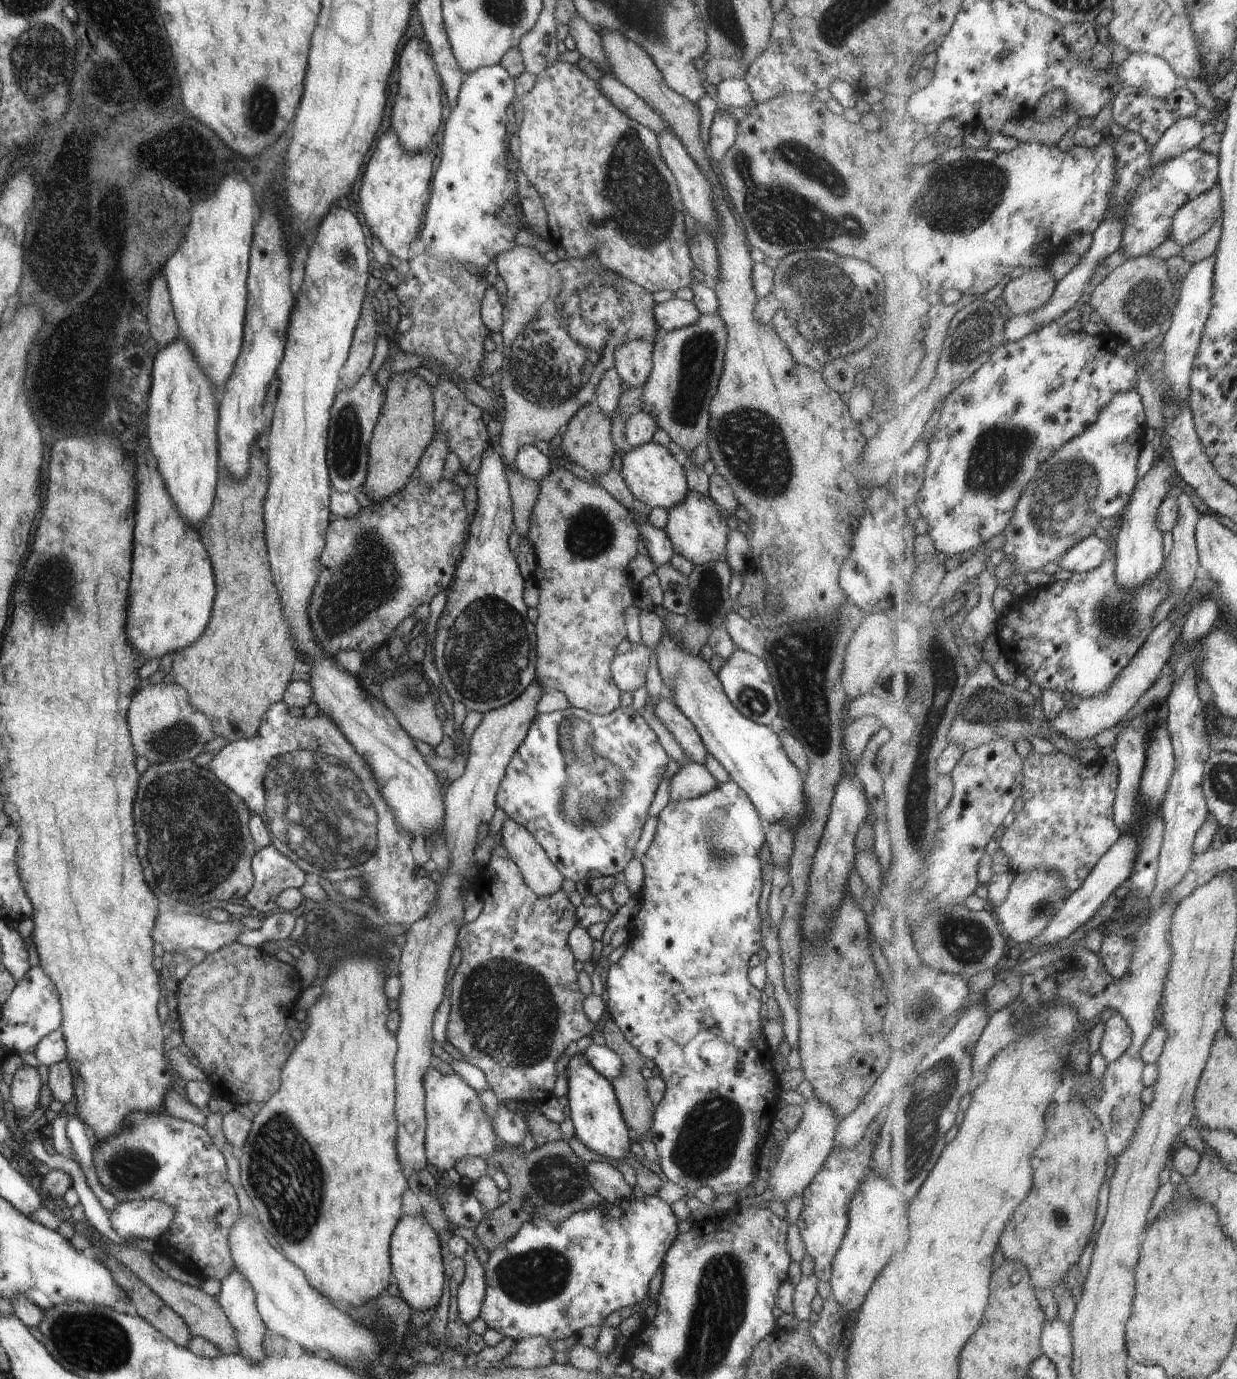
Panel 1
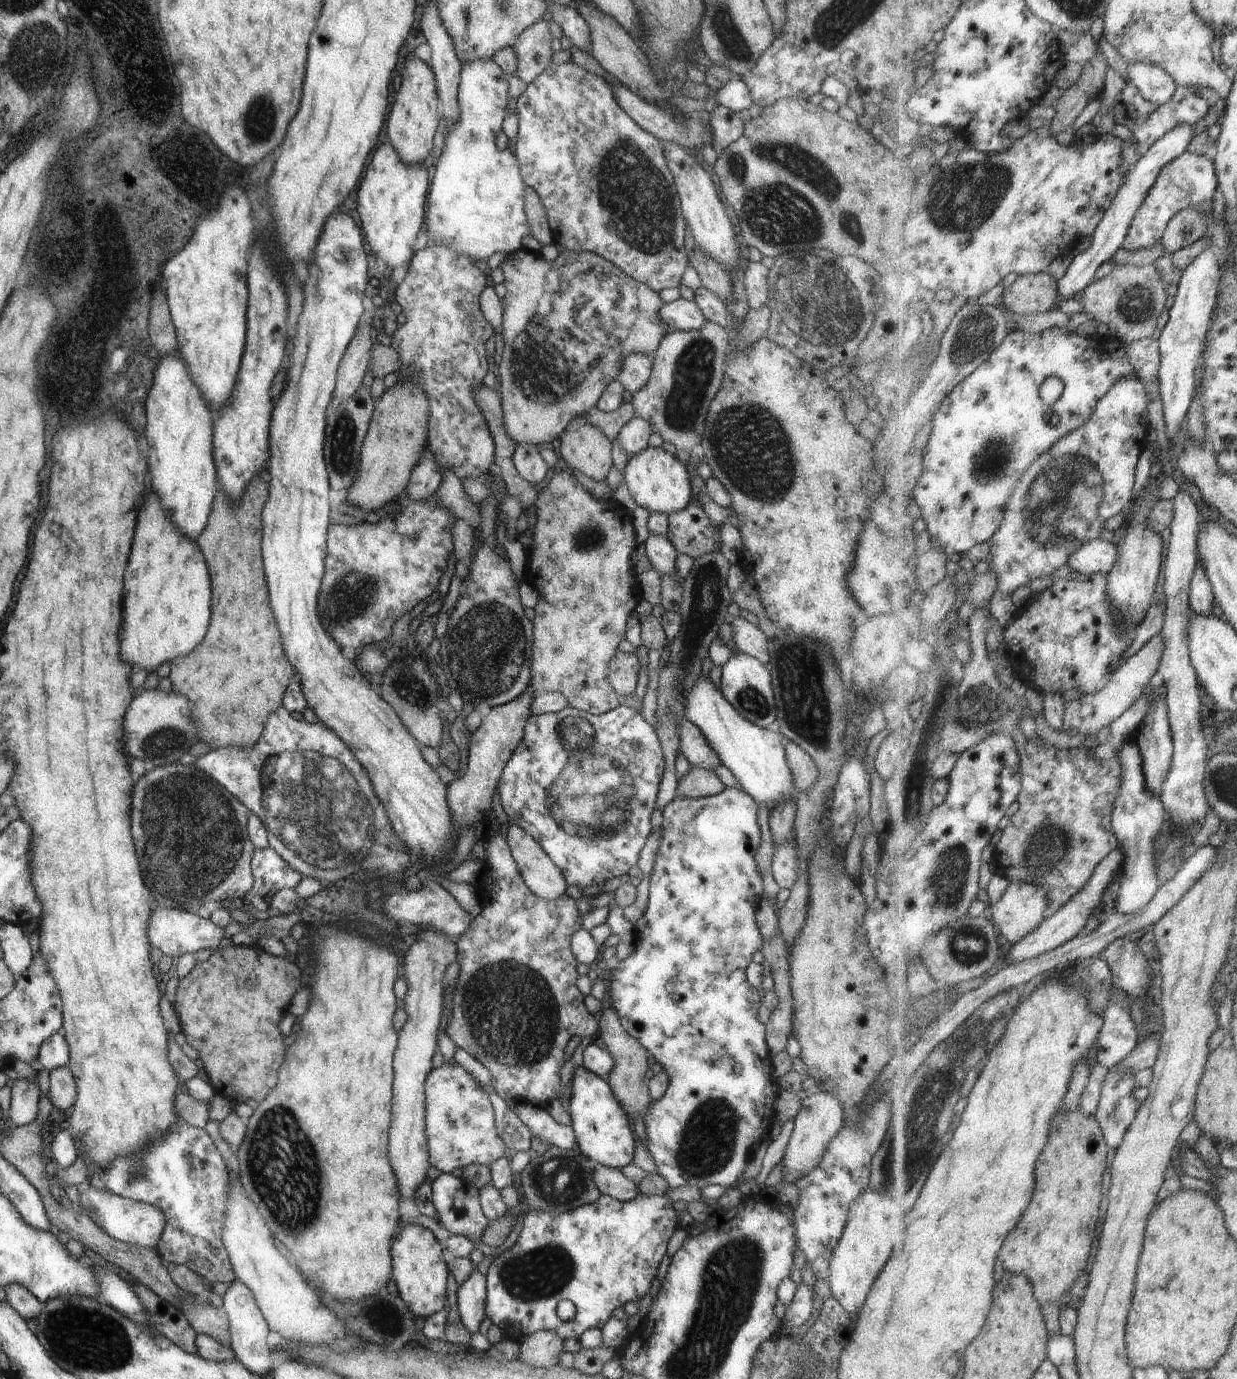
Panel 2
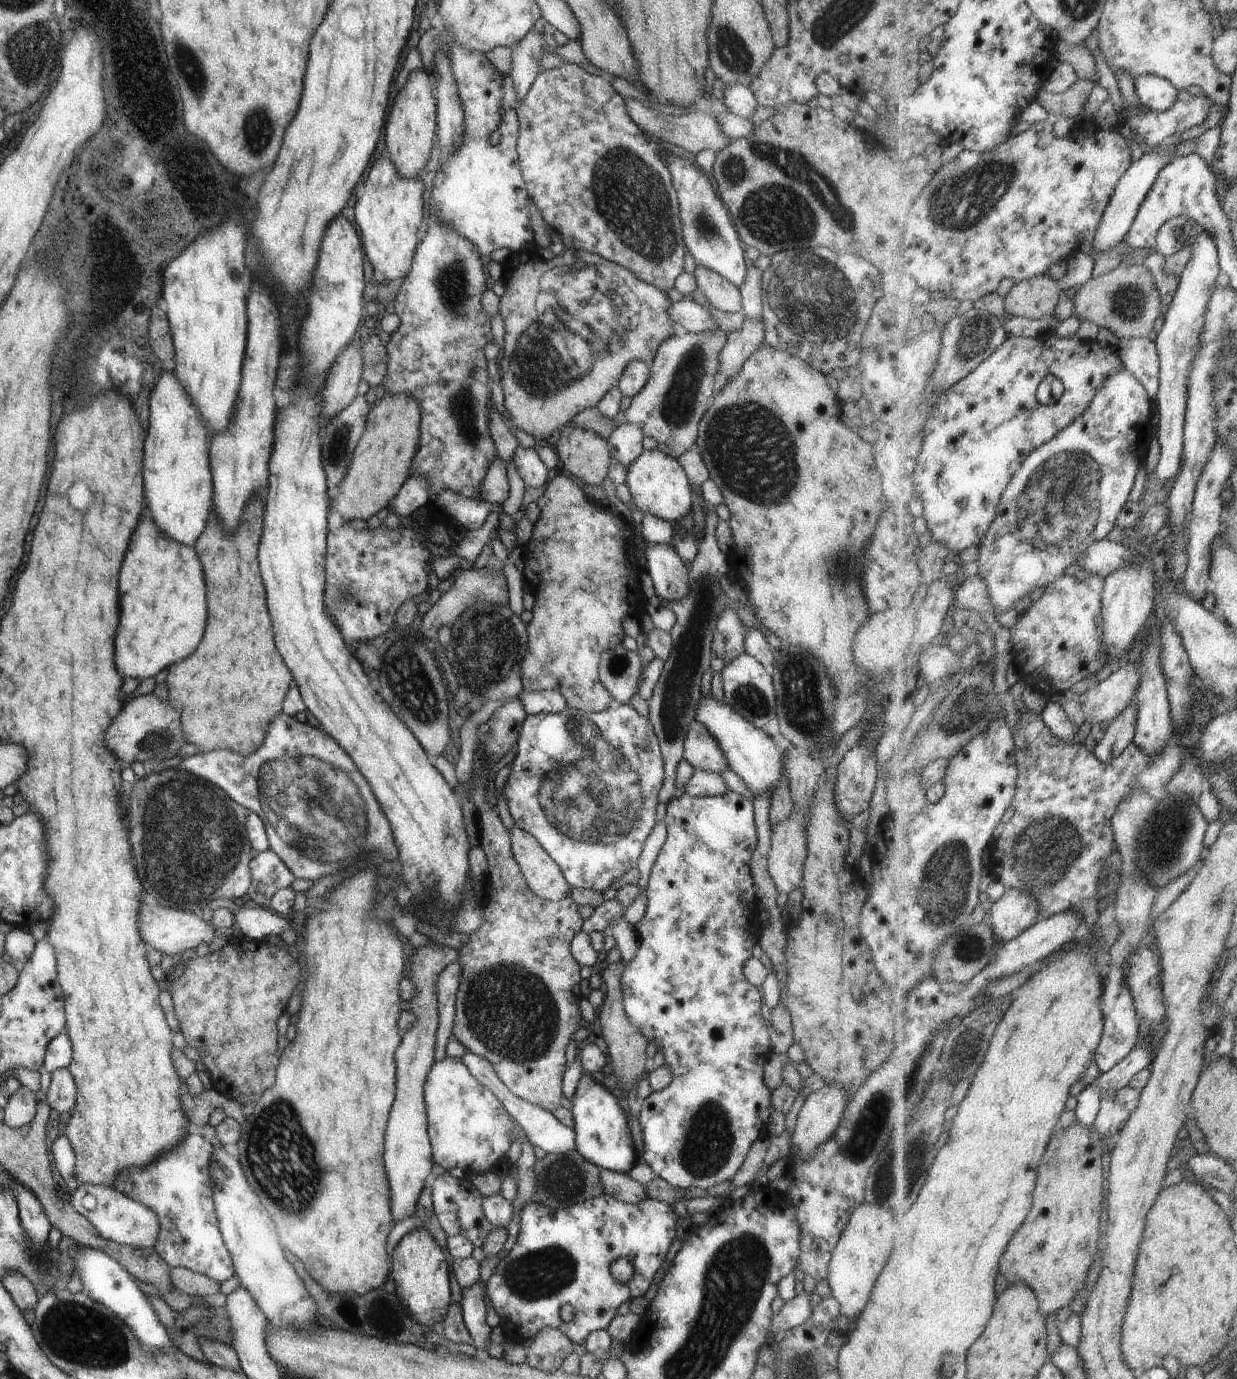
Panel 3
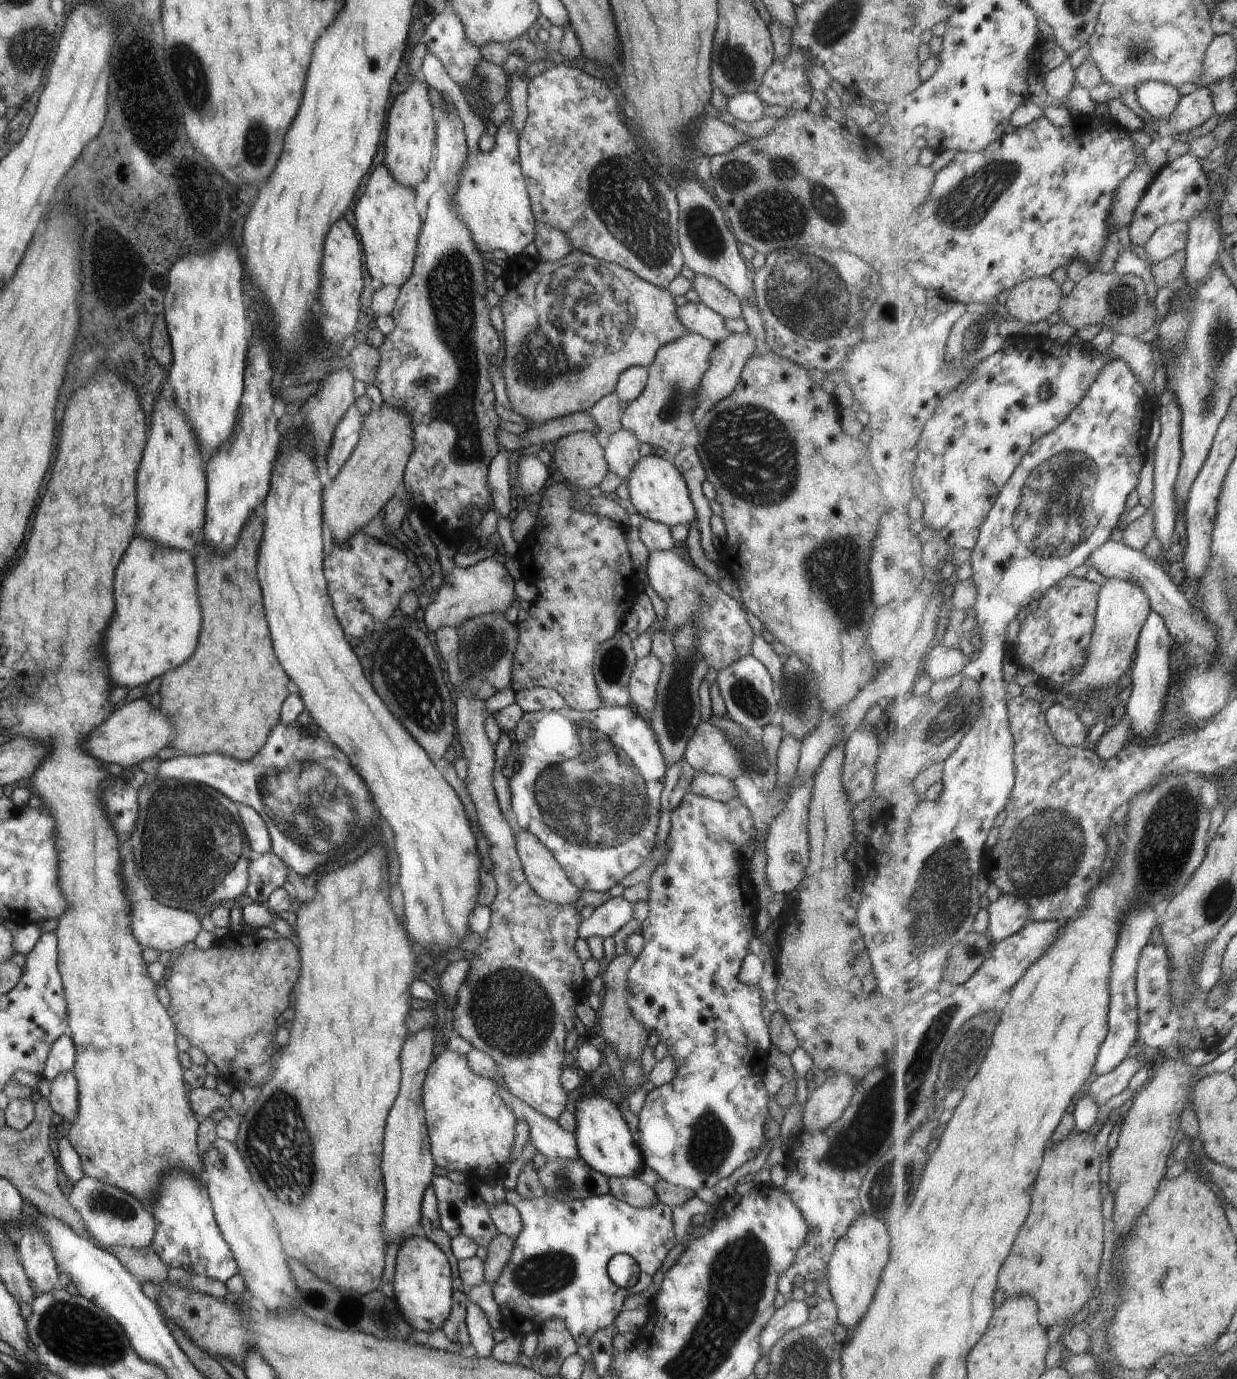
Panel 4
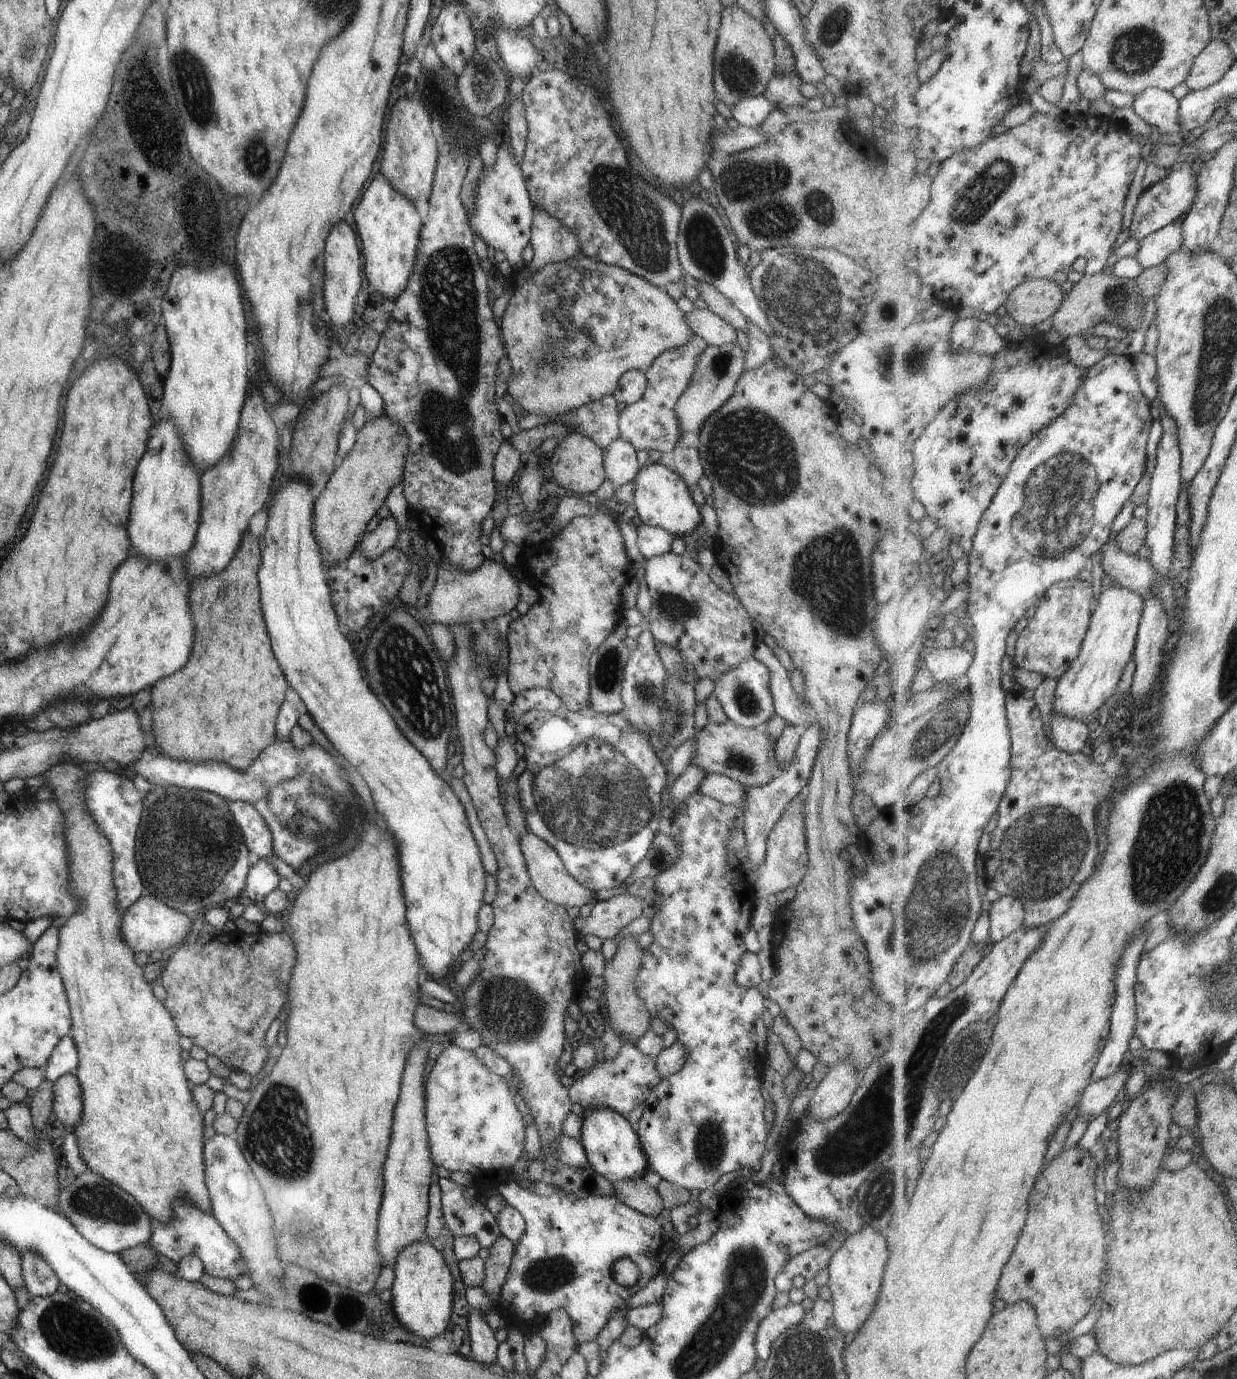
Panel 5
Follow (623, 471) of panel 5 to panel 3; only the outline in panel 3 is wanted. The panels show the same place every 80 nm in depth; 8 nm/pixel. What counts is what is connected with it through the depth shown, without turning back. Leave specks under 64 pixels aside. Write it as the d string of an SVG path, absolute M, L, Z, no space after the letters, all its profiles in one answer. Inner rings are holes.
M621 422L606 440L611 456L614 456L624 468L633 462L642 451L642 430L638 424Z

